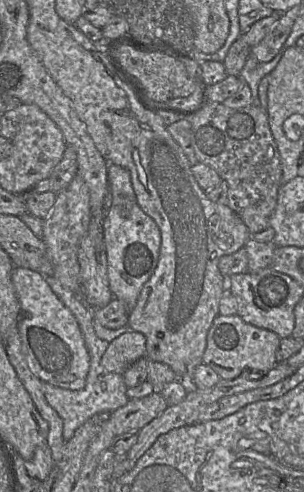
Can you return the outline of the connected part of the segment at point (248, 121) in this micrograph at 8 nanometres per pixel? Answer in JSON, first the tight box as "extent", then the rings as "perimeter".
{"extent":[188,103,282,234],"perimeter":[[[210,103],[188,119],[191,122],[191,144],[198,162],[214,169],[228,184],[227,205],[241,218],[251,234],[266,230],[282,185],[281,158],[270,130],[266,109],[251,104],[243,108],[229,108],[223,103]]]}

